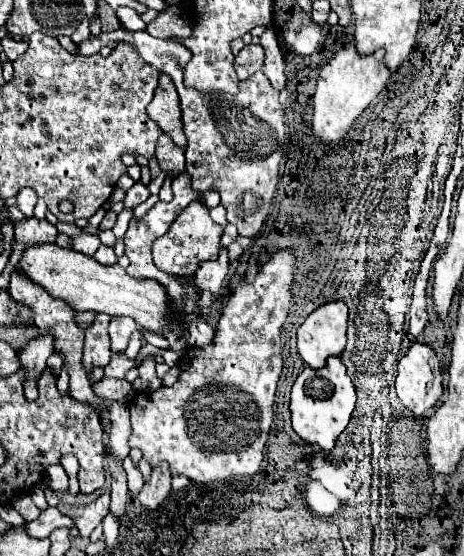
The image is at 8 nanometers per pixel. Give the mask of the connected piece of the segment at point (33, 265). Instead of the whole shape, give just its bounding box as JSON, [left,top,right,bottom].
[18,245,176,333]

